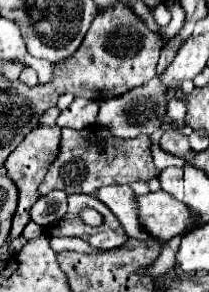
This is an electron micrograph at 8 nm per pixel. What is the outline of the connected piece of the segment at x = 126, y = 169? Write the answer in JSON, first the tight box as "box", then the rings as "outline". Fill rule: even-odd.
{"box":[39,127,159,195],"outline":[[[69,127],[61,131],[61,153],[57,155],[57,161],[49,167],[47,177],[39,185],[41,195],[47,195],[53,189],[65,191],[69,195],[71,193],[95,195],[105,185],[123,185],[123,183],[133,183],[137,179],[149,181],[159,175],[149,151],[149,143],[151,143],[149,139],[113,137],[113,133],[107,127],[93,127],[95,135],[87,133],[88,129],[77,131]]]}

